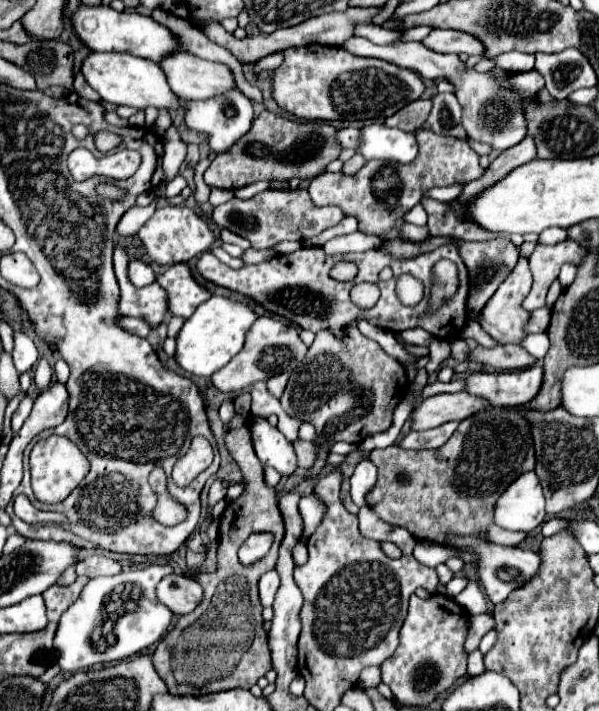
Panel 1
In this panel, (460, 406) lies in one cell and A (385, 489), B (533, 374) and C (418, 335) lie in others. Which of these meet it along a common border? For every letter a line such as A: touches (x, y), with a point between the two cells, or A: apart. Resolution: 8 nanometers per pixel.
A: touches (475, 413)
B: touches (480, 398)
C: apart

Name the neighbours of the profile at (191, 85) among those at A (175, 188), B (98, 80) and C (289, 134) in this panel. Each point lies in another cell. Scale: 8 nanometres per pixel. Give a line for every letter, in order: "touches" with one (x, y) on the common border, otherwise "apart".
A: apart
B: touches (169, 83)
C: apart

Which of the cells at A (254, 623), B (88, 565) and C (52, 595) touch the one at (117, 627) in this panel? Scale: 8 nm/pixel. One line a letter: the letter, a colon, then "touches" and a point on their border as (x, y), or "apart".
A: touches (163, 637)
B: touches (108, 575)
C: touches (73, 601)

